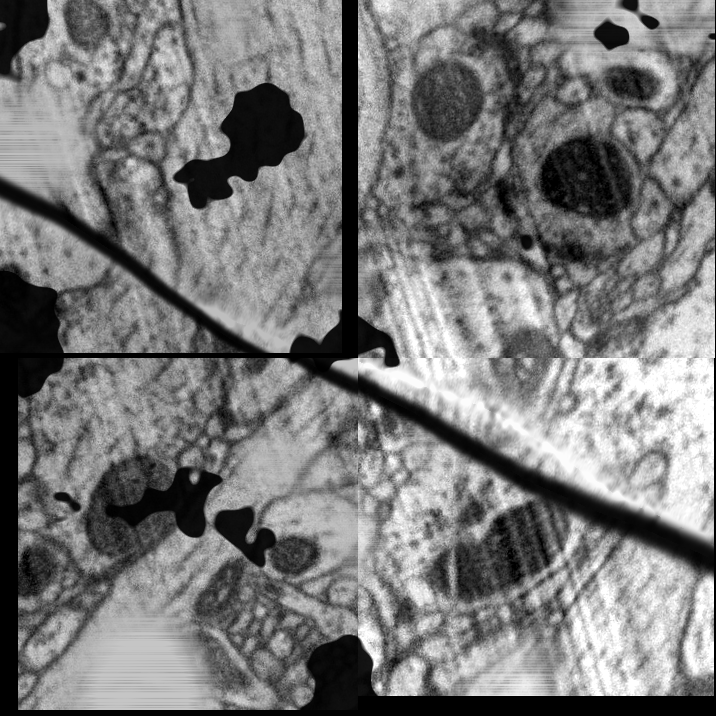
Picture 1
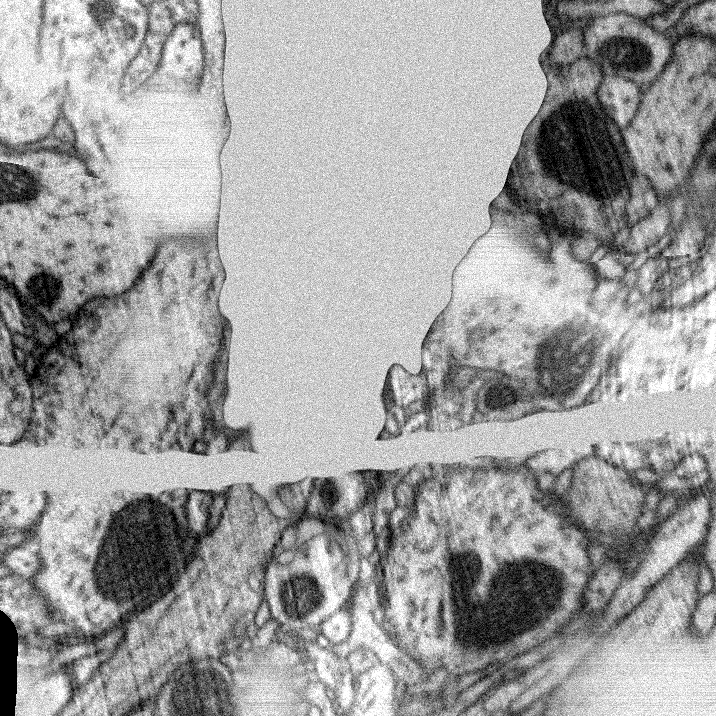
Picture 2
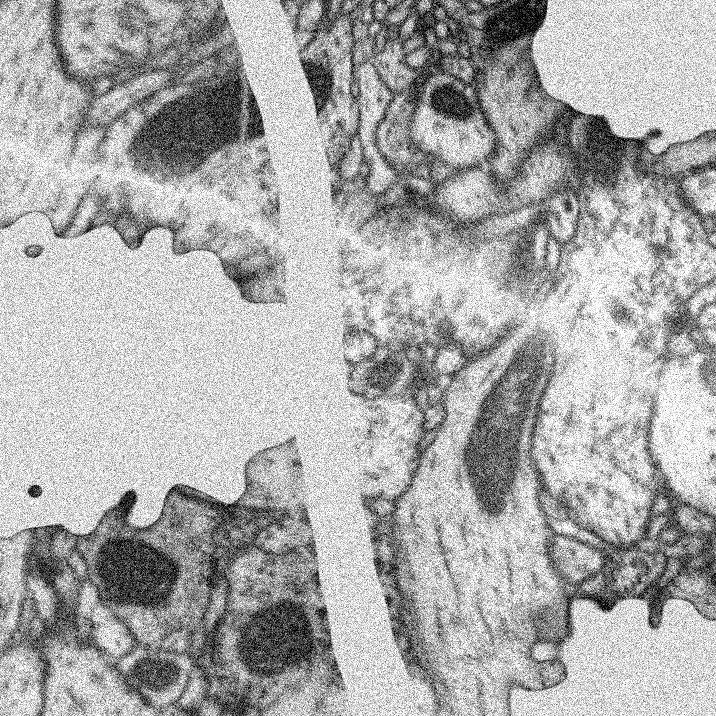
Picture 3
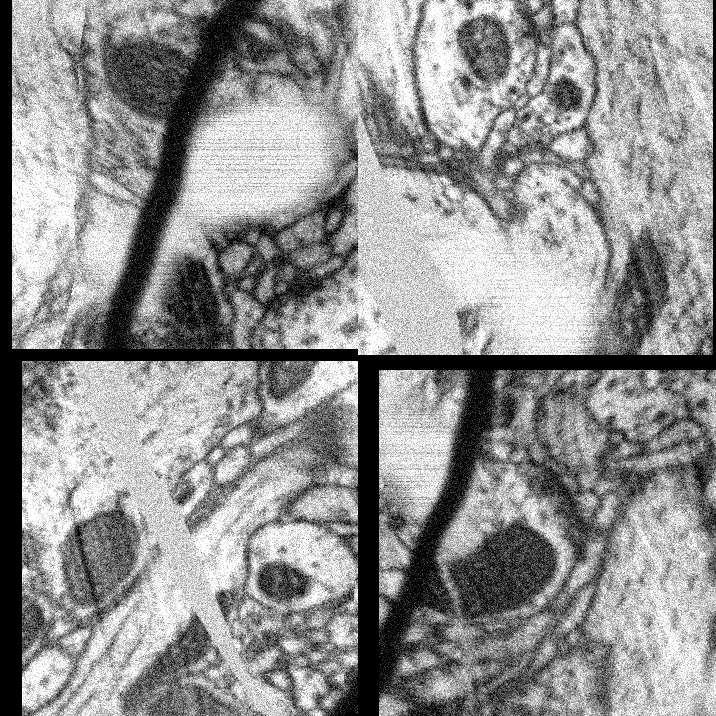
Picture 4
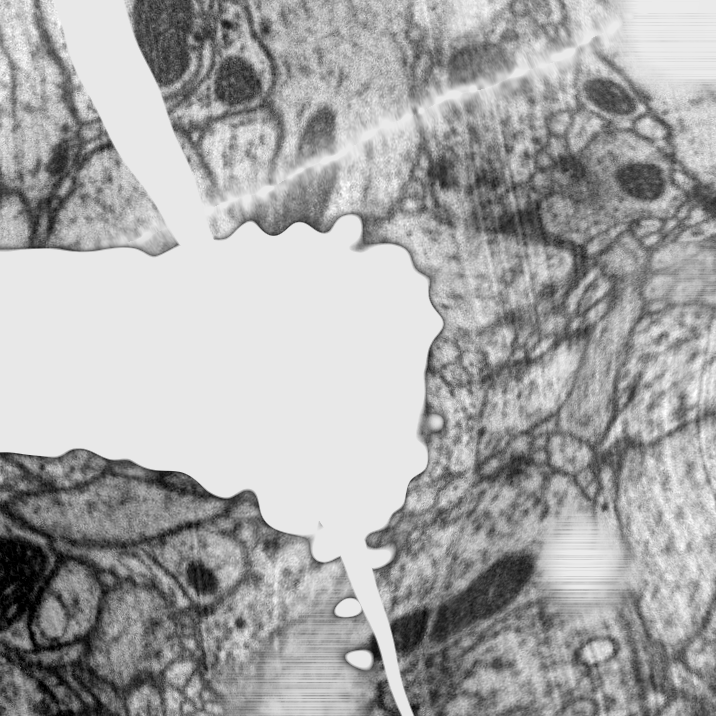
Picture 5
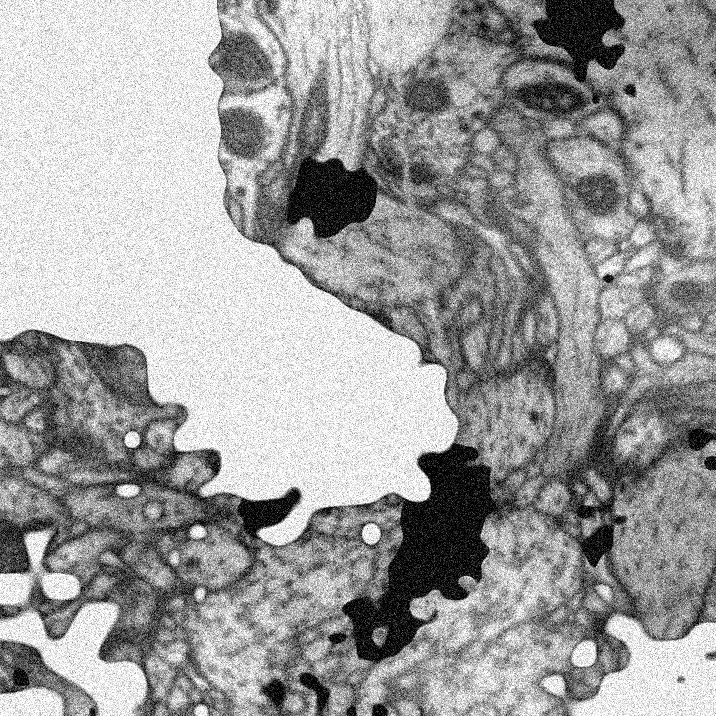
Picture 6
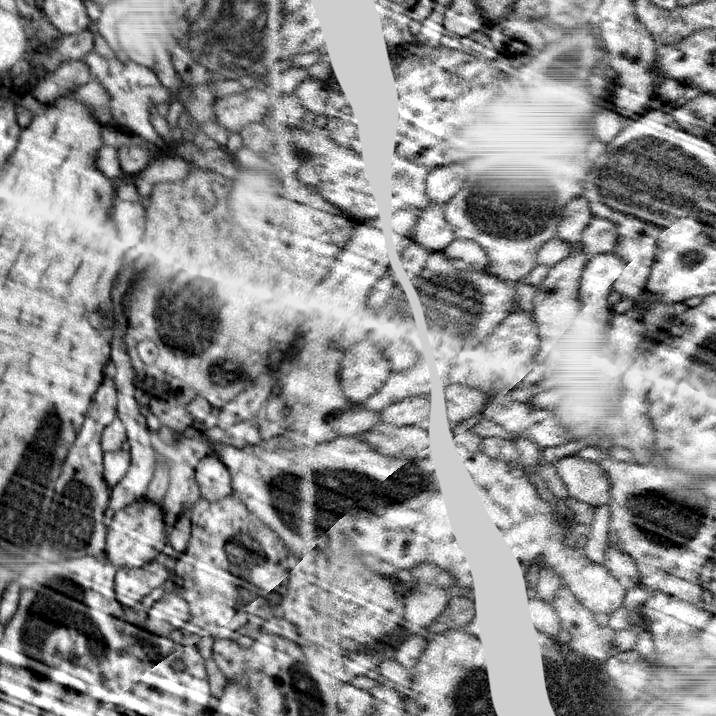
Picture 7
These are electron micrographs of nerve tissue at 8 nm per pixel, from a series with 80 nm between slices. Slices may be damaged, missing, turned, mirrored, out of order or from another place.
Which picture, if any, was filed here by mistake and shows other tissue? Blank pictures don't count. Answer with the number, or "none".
7

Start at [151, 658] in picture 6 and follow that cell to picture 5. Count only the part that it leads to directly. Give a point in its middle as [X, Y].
[171, 698]

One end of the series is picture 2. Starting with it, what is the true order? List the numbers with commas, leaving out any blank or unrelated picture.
2, 1, 4, 3, 5, 6

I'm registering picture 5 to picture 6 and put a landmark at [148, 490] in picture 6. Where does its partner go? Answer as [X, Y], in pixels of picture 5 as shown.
[119, 495]

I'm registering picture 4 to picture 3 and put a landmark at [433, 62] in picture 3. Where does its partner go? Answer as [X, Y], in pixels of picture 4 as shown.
[280, 622]

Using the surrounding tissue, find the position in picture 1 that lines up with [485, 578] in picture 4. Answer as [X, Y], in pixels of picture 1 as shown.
[486, 564]

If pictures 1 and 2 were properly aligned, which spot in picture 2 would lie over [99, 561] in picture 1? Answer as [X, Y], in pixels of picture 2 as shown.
[107, 604]

